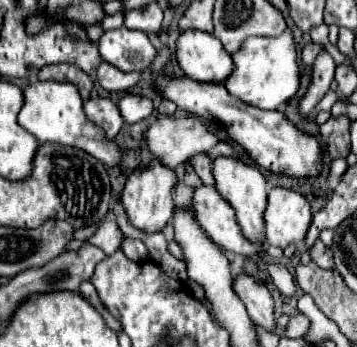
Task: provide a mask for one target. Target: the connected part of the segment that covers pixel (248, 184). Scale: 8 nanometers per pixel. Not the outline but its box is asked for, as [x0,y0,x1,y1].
[214,157,266,243]

